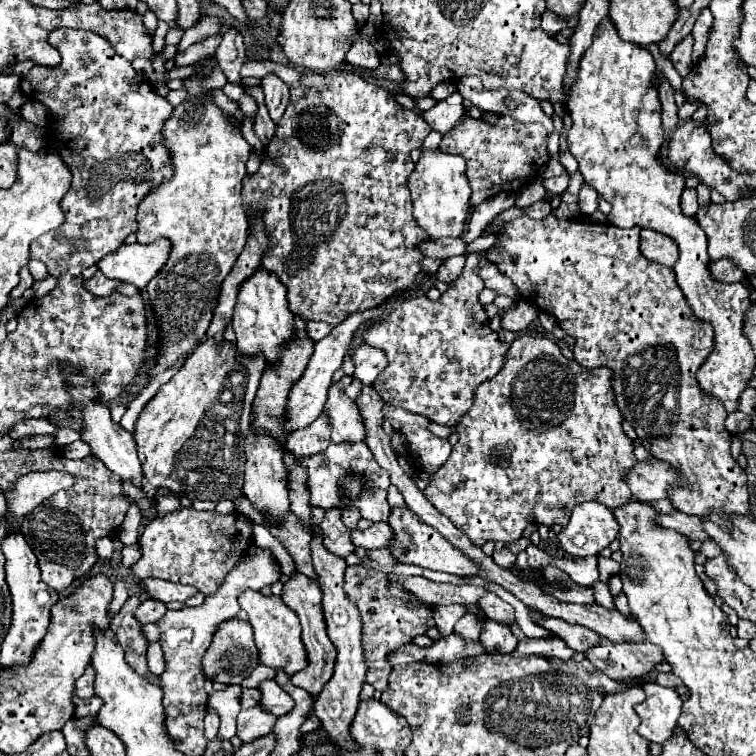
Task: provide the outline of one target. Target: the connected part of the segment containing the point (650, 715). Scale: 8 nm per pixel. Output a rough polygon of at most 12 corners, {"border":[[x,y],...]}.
{"border":[[643,682],[639,734],[663,744],[683,702],[673,688]]}

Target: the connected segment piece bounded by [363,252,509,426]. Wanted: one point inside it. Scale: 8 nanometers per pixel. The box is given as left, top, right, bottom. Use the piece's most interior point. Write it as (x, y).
(439, 352)

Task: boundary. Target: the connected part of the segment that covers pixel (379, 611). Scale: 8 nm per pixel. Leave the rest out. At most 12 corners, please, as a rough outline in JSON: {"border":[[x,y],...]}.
{"border":[[349,566],[345,592],[363,620],[369,684],[385,690],[389,654],[435,626],[413,592]]}

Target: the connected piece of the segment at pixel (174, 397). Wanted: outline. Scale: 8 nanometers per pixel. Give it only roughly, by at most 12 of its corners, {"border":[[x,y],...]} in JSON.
{"border":[[207,338],[135,424],[149,506],[243,498],[265,370]]}

